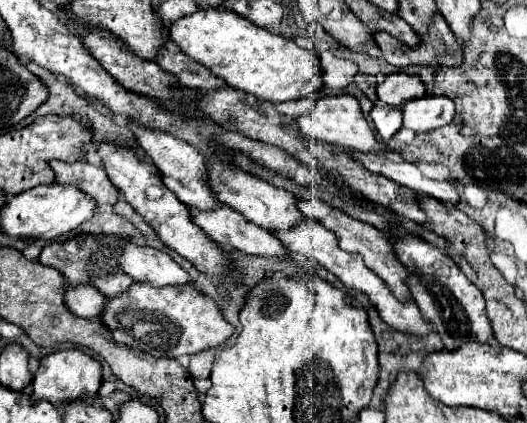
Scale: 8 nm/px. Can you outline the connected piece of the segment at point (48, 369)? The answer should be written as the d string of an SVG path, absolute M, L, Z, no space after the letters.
M62 349L54 351L40 359L40 367L32 381L32 399L34 401L50 401L52 405L64 407L70 401L90 399L98 393L102 383L102 365L80 349Z

